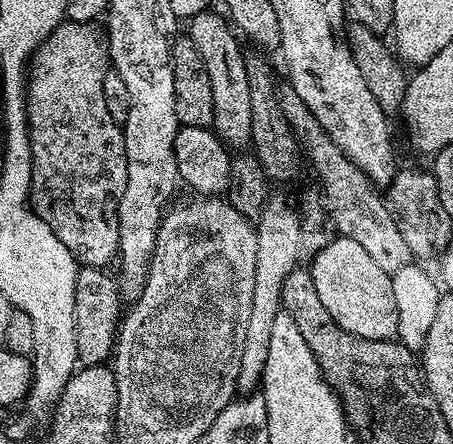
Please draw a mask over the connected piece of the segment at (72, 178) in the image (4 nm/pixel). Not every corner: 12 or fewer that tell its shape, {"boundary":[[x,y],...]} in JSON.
{"boundary":[[64,20],[33,52],[33,214],[82,266],[118,256],[122,126],[109,35]]}

